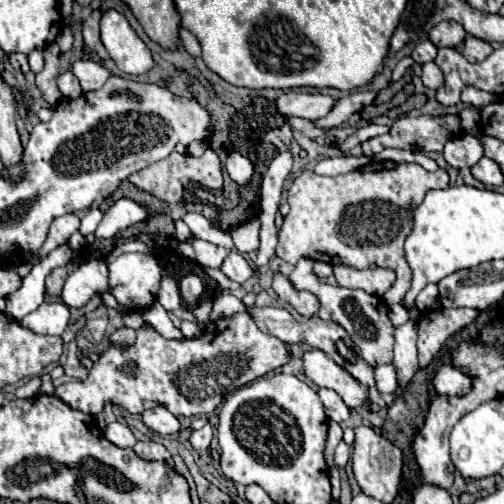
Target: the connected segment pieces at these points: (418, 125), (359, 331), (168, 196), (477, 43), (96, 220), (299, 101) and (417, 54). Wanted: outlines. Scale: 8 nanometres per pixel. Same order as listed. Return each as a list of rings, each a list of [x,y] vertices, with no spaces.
[[[421,115],[417,119],[411,117],[401,117],[391,125],[391,131],[387,135],[381,137],[373,137],[369,141],[363,143],[363,153],[365,155],[377,155],[387,147],[399,147],[399,149],[409,149],[409,151],[443,151],[443,145],[455,137],[461,135],[461,119],[459,115],[445,115],[445,119],[439,123],[435,117],[431,115]]]
[[[301,259],[295,265],[295,271],[289,275],[291,283],[295,285],[295,289],[305,289],[311,291],[319,303],[319,317],[325,321],[335,321],[339,323],[355,341],[355,345],[361,349],[363,359],[369,365],[383,365],[383,363],[391,363],[393,361],[393,325],[387,317],[387,305],[383,299],[379,299],[377,295],[369,295],[361,289],[345,289],[345,287],[331,287],[323,281],[319,281],[313,271],[313,259]]]
[[[207,149],[201,157],[191,157],[191,155],[179,155],[179,153],[171,153],[167,159],[163,161],[157,161],[153,163],[151,167],[139,171],[139,173],[133,173],[129,177],[129,181],[141,189],[141,191],[147,191],[151,195],[155,195],[157,199],[163,199],[167,203],[175,203],[175,201],[181,201],[181,193],[187,189],[187,187],[195,187],[195,185],[201,185],[201,187],[207,187],[207,189],[213,189],[213,191],[219,191],[223,189],[223,173],[221,173],[221,161],[219,161],[219,155],[213,151],[213,149]]]
[[[467,35],[465,41],[463,41],[461,53],[463,53],[463,57],[465,57],[467,61],[475,63],[475,61],[487,59],[487,57],[493,53],[493,47],[491,47],[487,41],[481,41],[481,39],[477,39],[477,37]]]
[[[91,207],[83,217],[81,217],[81,227],[79,227],[79,231],[83,233],[83,235],[89,235],[89,233],[95,233],[95,229],[97,229],[97,225],[101,223],[101,219],[103,219],[103,213],[101,213],[101,209],[99,207]]]
[[[283,93],[277,99],[277,111],[285,117],[321,119],[335,107],[335,99],[323,93]]]
[[[429,39],[419,41],[419,43],[415,45],[415,49],[413,49],[411,57],[413,57],[413,59],[419,63],[419,65],[429,63],[429,61],[435,61],[435,57],[437,57],[437,47],[435,47],[435,45],[433,45]]]

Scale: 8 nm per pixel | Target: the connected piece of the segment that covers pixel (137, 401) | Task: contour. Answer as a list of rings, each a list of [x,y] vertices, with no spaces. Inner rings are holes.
[[[249,313],[219,317],[207,323],[203,335],[195,339],[165,339],[151,325],[143,325],[135,331],[135,345],[105,349],[85,381],[63,383],[55,395],[89,415],[99,415],[105,403],[117,403],[138,414],[151,409],[153,403],[167,407],[175,417],[191,417],[211,413],[227,393],[283,367],[289,359],[285,343],[263,333]]]

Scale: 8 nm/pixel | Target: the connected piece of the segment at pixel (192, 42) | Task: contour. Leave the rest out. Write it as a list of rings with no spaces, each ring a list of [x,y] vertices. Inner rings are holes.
[[[181,29],[181,41],[183,41],[183,47],[185,47],[185,51],[187,51],[187,53],[191,53],[193,57],[201,55],[201,45],[199,45],[197,37],[195,37],[191,31]]]

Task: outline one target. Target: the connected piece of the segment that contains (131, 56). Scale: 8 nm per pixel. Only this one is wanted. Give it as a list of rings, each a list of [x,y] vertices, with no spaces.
[[[107,9],[101,17],[101,41],[123,73],[143,75],[155,65],[149,47],[115,9]]]

